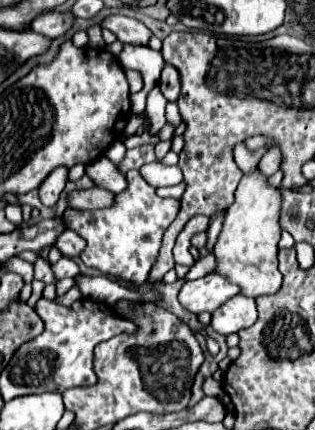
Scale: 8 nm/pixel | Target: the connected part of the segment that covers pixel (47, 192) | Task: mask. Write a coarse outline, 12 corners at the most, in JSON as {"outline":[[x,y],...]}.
{"outline":[[55,169],[39,187],[41,203],[53,207],[59,201],[67,169]]}

